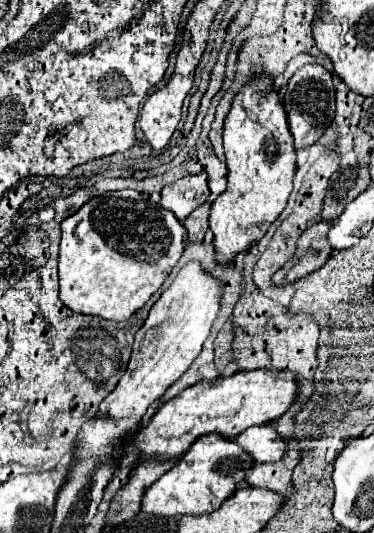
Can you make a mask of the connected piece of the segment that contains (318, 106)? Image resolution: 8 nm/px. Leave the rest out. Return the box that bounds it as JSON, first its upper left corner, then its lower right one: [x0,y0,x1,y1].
[282,65,334,149]

